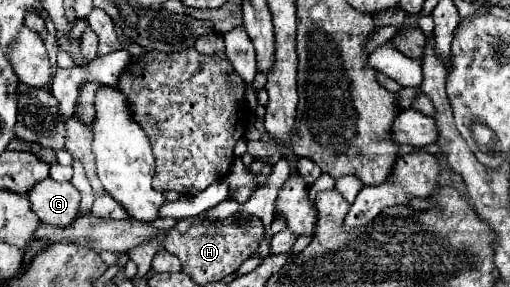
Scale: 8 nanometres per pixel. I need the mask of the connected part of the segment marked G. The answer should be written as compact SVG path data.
M54 179L40 181L26 197L32 205L32 211L46 225L68 227L82 215L80 193L70 181L64 183L58 183Z

